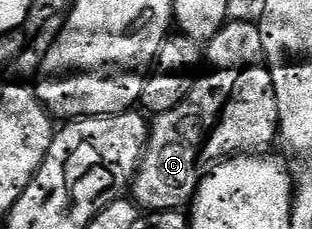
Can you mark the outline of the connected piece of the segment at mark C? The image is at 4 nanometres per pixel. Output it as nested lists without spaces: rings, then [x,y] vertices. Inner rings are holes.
[[[230,19],[224,26],[214,34],[213,39],[207,44],[207,68],[209,64],[209,73],[198,75],[193,81],[191,90],[187,94],[187,98],[183,102],[179,102],[179,106],[175,106],[166,112],[158,112],[152,117],[149,126],[149,140],[145,143],[145,155],[141,158],[141,165],[137,167],[137,175],[134,176],[131,185],[131,199],[138,208],[146,213],[155,212],[172,212],[181,210],[186,207],[193,199],[193,193],[197,191],[197,186],[201,179],[207,175],[210,168],[221,163],[222,160],[230,159],[238,154],[261,154],[273,144],[273,139],[278,139],[281,123],[279,122],[279,106],[275,98],[275,86],[273,85],[273,75],[269,69],[269,62],[265,59],[265,51],[263,50],[263,38],[261,37],[260,27],[256,23],[253,24],[249,20],[233,20]]]

